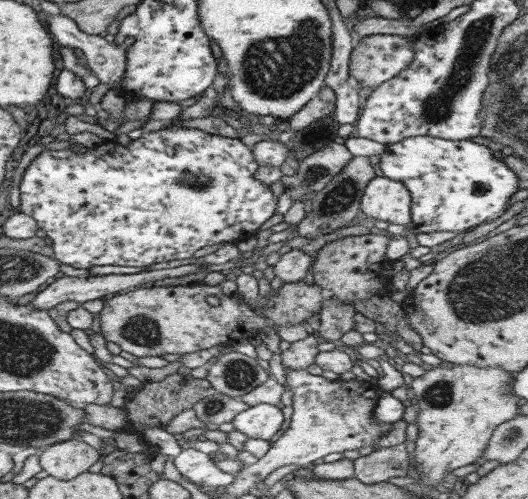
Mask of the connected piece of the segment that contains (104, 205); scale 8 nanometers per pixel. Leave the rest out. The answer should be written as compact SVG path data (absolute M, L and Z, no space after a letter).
M179 126L177 130L166 128L144 133L140 138L131 140L128 145L122 145L115 140L106 141L89 148L85 154L72 152L71 149L44 149L37 158L30 162L30 166L24 172L24 178L20 183L19 210L32 217L38 223L39 228L42 228L46 236L52 240L53 258L57 262L68 264L72 268L86 268L86 270L92 266L152 266L158 262L190 258L196 250L204 246L212 246L220 242L238 242L248 236L253 236L266 220L270 220L276 214L276 208L278 208L278 197L272 193L270 185L255 180L259 168L251 147L240 139L209 134L200 129L182 126Z

